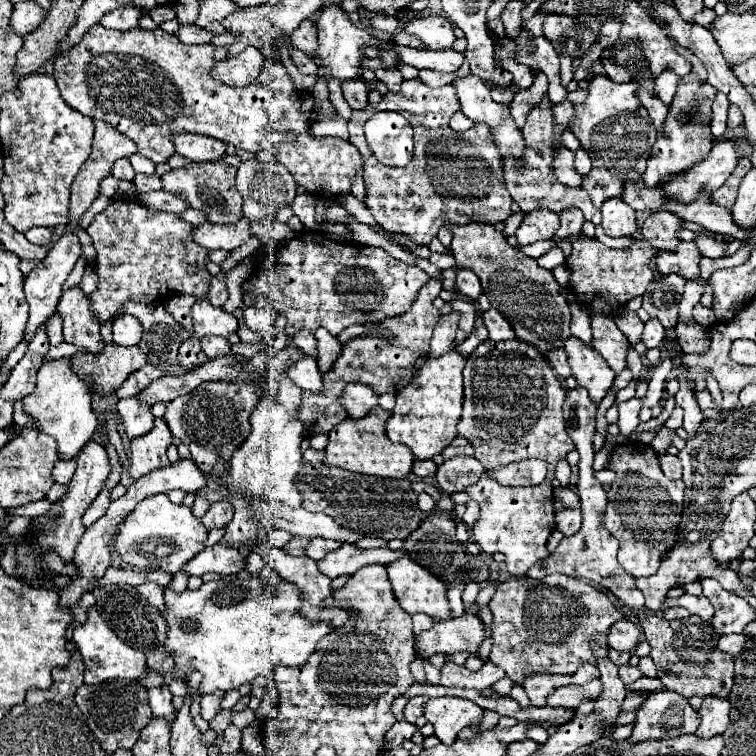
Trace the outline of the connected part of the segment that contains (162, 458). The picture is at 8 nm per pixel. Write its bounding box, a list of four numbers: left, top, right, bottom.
[129,419,171,481]

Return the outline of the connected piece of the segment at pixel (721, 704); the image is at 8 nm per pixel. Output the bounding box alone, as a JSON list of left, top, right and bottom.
[695,699,729,739]

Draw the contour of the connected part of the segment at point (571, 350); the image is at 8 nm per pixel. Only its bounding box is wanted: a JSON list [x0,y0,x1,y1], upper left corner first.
[565,337,615,403]

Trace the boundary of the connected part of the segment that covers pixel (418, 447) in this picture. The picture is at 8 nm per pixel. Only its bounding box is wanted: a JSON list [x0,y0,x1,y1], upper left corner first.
[387,351,465,461]

